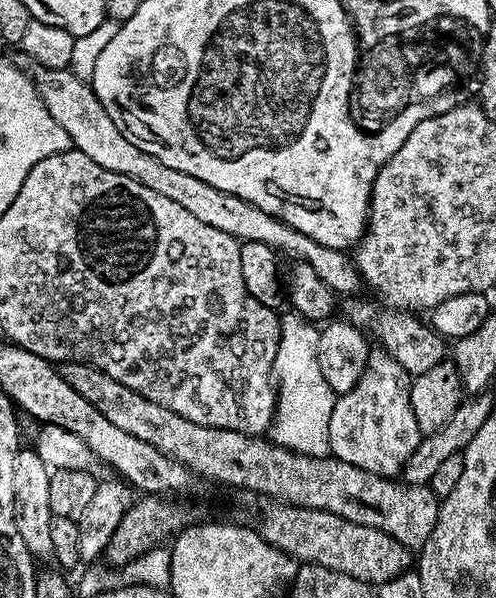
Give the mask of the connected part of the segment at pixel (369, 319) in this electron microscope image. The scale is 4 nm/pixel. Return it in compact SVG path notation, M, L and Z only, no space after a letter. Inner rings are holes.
M347 296L341 302L342 317L368 336L375 333L379 337L378 345L386 354L393 356L393 360L397 360L397 364L401 364L407 374L414 376L429 372L429 368L441 364L448 357L448 343L426 321L421 322L417 319L420 317L411 312L394 308L382 309L375 310L374 304L366 302L363 296Z

